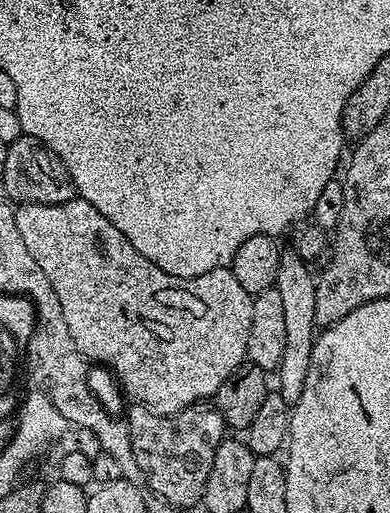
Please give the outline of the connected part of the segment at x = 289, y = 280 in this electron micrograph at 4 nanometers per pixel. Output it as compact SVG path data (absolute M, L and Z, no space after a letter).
M286 248L281 251L274 287L281 295L285 312L286 347L282 352L282 362L276 369L276 375L278 375L276 390L289 407L295 405L302 396L302 389L310 370L310 356L318 335L315 315L316 278L314 274L312 276L309 268L311 268L309 263L301 259L295 249Z

